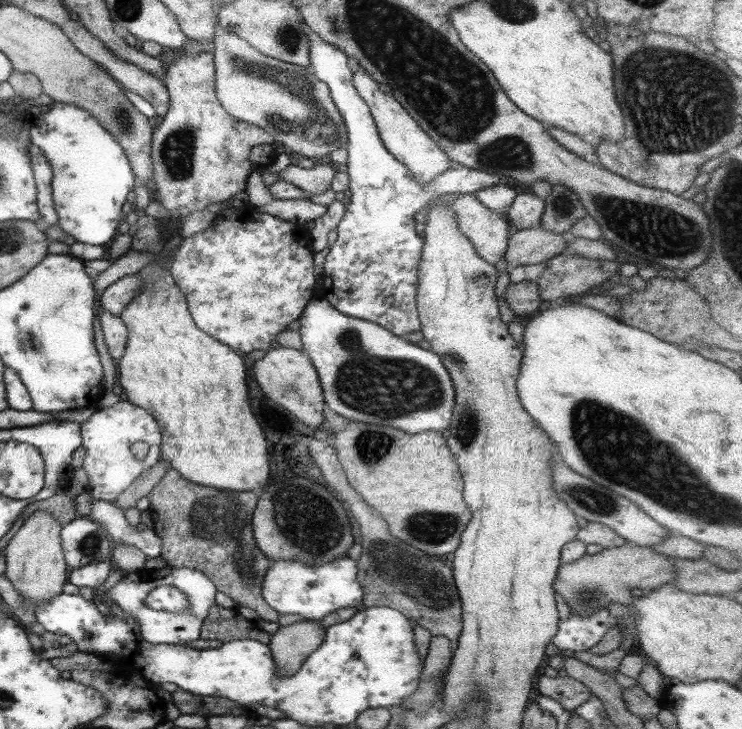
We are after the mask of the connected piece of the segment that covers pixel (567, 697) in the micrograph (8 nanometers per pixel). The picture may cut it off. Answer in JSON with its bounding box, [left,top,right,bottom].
[537,675,591,711]

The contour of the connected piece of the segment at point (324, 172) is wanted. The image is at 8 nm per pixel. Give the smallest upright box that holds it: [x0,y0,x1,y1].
[277,161,335,194]

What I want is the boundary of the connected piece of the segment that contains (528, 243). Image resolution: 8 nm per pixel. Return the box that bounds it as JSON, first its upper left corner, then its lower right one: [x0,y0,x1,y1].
[502,226,568,267]

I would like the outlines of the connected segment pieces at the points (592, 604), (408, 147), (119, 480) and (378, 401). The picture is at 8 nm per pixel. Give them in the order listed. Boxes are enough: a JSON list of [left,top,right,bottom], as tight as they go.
[[552,545,674,619],[352,69,451,184],[80,401,160,503],[298,298,455,435]]

